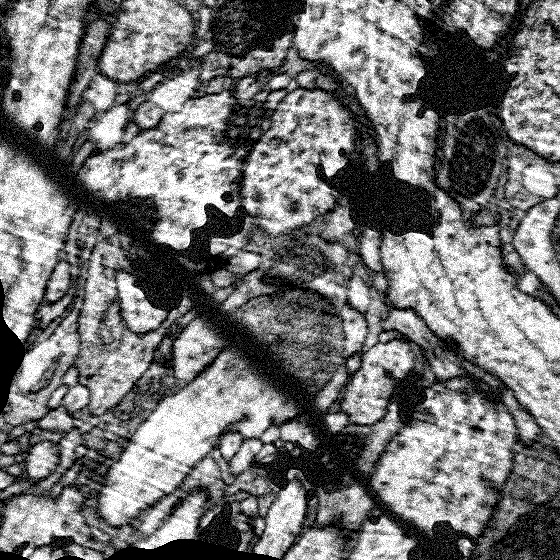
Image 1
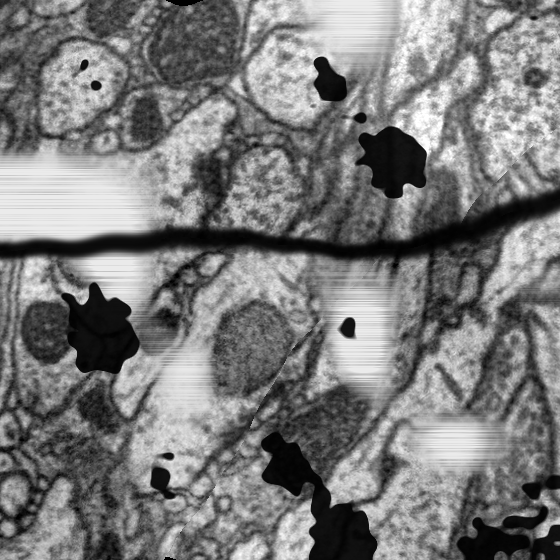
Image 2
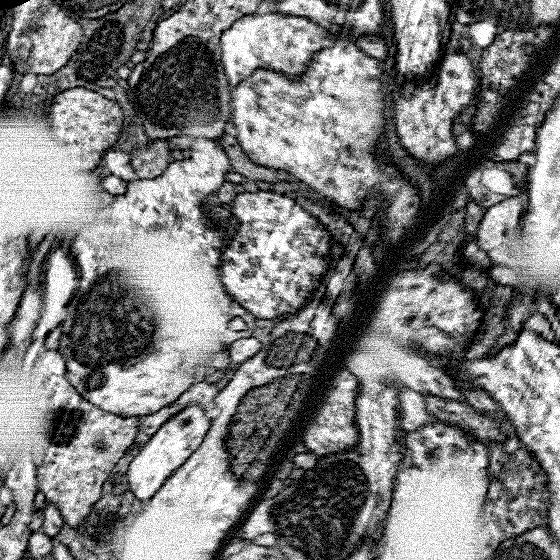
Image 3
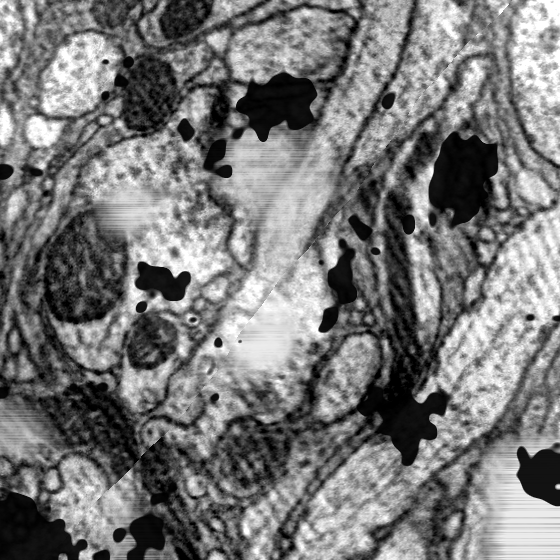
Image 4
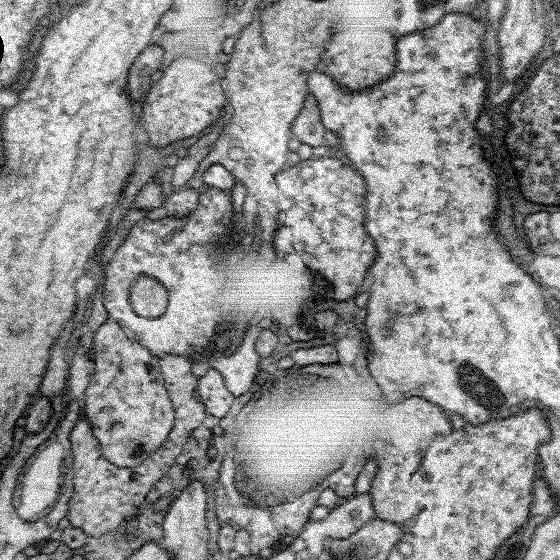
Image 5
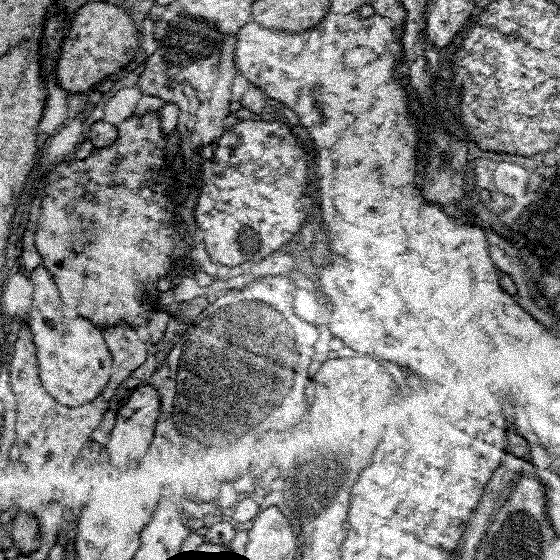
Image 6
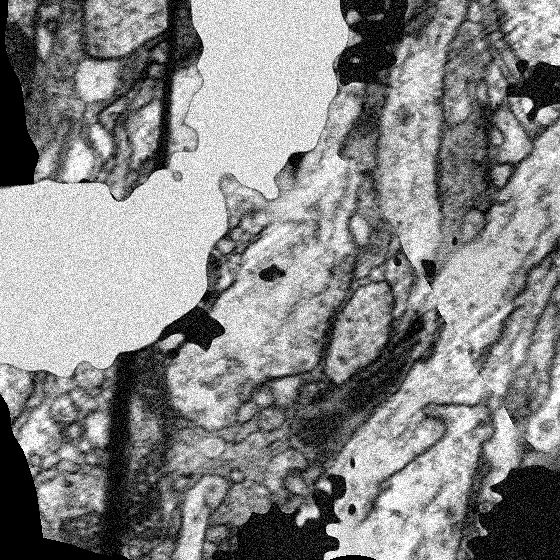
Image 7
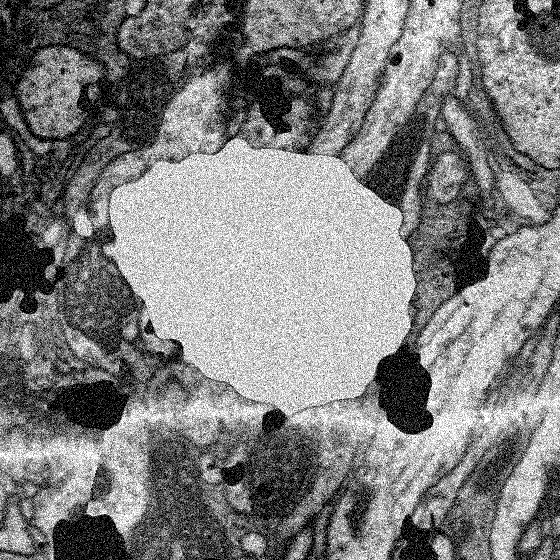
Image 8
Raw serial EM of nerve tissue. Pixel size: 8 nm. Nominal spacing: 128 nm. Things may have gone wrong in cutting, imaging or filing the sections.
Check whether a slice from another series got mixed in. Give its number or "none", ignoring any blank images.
none

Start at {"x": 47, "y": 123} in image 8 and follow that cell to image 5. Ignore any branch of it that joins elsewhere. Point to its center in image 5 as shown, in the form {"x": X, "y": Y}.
{"x": 190, "y": 96}

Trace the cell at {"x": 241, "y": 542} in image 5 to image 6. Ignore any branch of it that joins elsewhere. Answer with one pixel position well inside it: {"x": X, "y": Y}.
{"x": 210, "y": 489}

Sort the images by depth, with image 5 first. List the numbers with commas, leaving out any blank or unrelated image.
5, 6, 1, 3, 2, 7, 4, 8

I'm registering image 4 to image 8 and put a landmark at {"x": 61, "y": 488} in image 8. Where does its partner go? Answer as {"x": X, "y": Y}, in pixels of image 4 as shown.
{"x": 55, "y": 504}

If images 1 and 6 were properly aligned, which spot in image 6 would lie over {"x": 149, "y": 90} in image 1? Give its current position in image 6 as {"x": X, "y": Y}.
{"x": 99, "y": 101}

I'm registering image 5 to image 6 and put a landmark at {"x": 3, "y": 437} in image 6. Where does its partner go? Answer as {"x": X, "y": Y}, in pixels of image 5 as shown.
{"x": 61, "y": 490}

